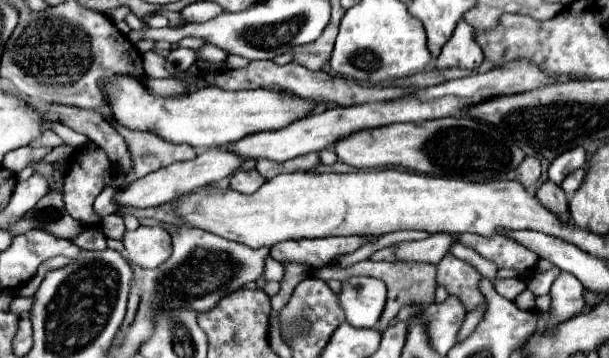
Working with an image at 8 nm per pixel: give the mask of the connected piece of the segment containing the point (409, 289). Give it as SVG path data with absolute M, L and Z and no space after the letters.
M362 260L354 266L348 266L348 268L340 268L336 264L332 266L326 266L326 268L320 268L314 272L316 278L328 282L328 280L348 280L352 276L372 276L372 278L378 278L382 280L386 286L388 286L388 302L386 302L386 308L384 308L384 314L380 318L380 330L384 326L388 326L390 320L394 320L394 316L398 314L398 310L408 304L408 300L416 300L416 302L422 302L424 306L430 306L434 304L434 292L436 292L436 266L434 264L426 264L426 262L410 262L410 264L388 264L388 262L374 262L374 260Z

